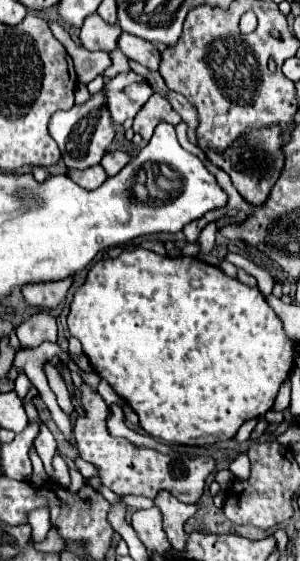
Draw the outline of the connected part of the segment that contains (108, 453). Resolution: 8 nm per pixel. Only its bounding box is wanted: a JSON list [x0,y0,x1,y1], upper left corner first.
[74,383,216,503]

